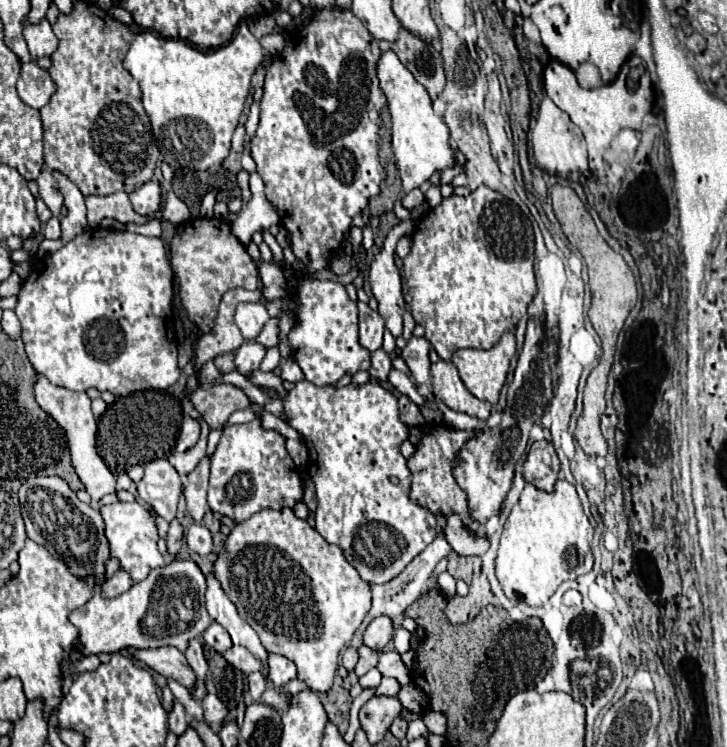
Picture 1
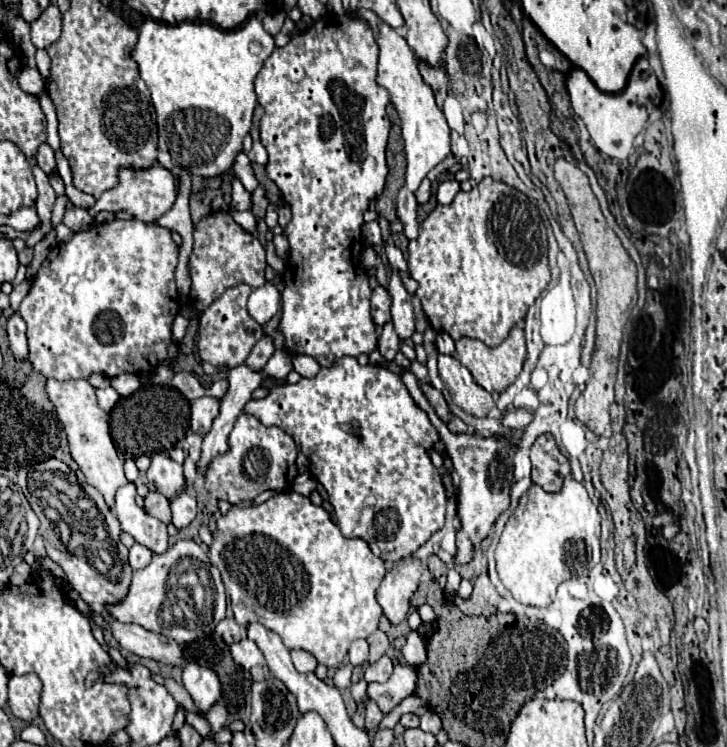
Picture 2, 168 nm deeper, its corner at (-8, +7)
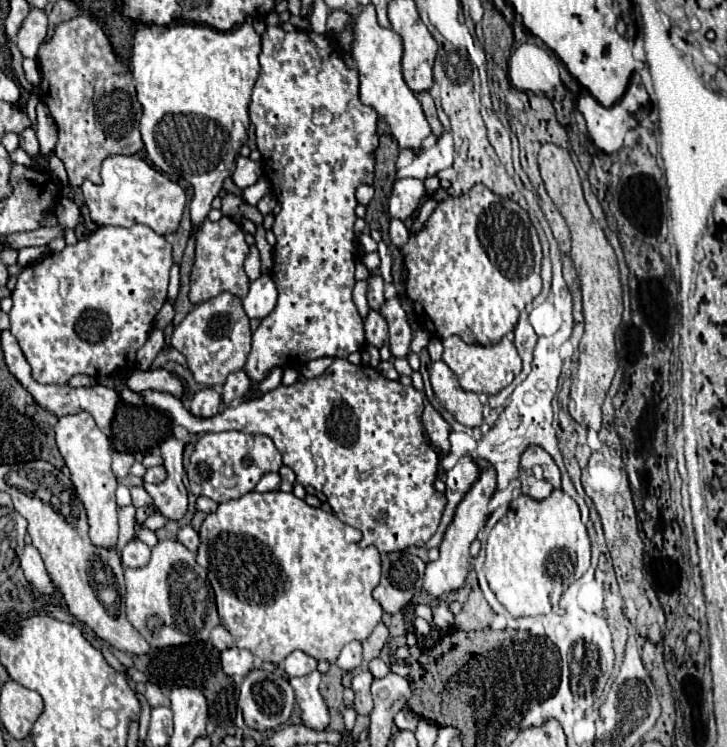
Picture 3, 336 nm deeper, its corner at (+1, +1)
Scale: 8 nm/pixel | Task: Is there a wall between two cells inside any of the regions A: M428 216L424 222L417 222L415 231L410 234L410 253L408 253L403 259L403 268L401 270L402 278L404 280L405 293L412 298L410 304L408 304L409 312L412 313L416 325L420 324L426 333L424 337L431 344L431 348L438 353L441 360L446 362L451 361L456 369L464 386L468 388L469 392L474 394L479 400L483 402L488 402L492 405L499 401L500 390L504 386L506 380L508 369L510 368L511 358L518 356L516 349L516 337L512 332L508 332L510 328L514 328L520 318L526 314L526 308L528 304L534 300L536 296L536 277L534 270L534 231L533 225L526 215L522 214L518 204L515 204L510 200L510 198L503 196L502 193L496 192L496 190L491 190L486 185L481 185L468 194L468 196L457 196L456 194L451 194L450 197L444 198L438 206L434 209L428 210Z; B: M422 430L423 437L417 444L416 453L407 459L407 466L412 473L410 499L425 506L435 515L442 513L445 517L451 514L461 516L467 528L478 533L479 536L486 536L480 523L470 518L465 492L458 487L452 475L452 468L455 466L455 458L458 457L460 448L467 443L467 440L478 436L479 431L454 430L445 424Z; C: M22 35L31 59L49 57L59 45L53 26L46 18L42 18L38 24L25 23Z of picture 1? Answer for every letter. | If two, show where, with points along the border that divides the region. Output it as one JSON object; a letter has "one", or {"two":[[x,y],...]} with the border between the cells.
{"A":{"two":[[507,332],[487,349],[459,348],[451,356],[451,360]]},"B":"one","C":"one"}

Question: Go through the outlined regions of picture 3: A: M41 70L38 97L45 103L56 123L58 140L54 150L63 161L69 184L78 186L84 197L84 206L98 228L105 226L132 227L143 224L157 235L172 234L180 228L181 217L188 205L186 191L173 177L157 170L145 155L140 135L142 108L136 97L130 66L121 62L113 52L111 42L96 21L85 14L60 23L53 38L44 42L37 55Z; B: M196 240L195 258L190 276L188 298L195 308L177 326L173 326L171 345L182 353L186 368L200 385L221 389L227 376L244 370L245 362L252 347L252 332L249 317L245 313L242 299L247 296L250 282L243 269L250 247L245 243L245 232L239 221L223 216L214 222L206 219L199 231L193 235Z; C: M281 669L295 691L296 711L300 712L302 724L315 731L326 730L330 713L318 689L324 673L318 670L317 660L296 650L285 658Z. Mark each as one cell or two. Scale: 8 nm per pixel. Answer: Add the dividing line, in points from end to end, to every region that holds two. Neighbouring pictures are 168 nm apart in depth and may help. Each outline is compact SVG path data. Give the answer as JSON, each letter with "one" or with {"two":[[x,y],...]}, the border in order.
{"A":{"two":[[140,154],[110,154],[102,161],[99,181],[96,183],[86,178],[79,187]]},"B":{"two":[[241,300],[234,294],[223,291],[195,305]]},"C":{"two":[[317,670],[315,669],[309,674],[288,678]]}}

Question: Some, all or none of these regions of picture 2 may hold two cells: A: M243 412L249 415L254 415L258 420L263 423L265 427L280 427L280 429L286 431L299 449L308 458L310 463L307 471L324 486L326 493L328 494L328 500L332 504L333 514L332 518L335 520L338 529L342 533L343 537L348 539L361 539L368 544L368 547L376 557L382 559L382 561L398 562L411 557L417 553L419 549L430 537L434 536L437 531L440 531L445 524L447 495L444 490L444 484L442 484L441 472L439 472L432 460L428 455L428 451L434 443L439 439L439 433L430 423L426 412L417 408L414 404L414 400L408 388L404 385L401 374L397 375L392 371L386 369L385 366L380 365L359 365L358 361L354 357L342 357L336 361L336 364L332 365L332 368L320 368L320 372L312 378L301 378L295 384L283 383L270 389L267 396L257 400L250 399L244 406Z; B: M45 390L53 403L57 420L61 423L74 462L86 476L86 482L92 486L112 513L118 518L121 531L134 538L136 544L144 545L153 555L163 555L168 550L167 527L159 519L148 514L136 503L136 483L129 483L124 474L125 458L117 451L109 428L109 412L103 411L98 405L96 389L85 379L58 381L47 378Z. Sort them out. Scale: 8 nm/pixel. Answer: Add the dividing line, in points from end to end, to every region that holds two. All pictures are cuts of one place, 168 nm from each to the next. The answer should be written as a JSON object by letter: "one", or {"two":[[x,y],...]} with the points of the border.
{"A":"one","B":{"two":[[128,483],[126,482],[114,493],[112,507]]}}

